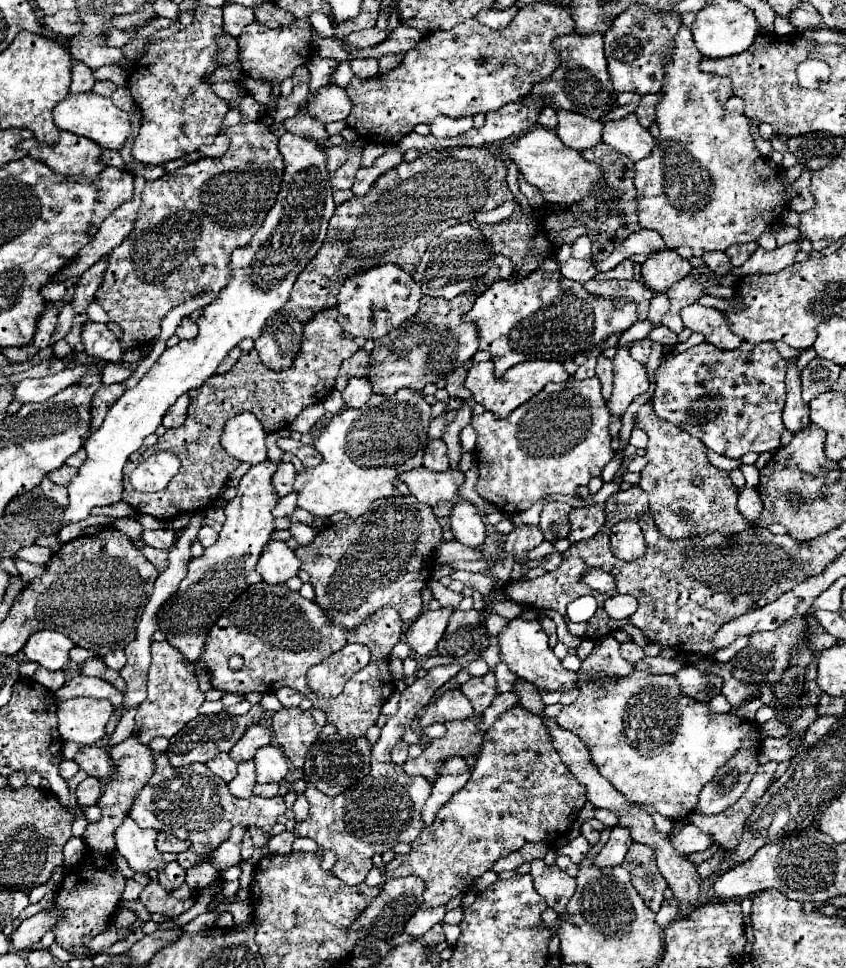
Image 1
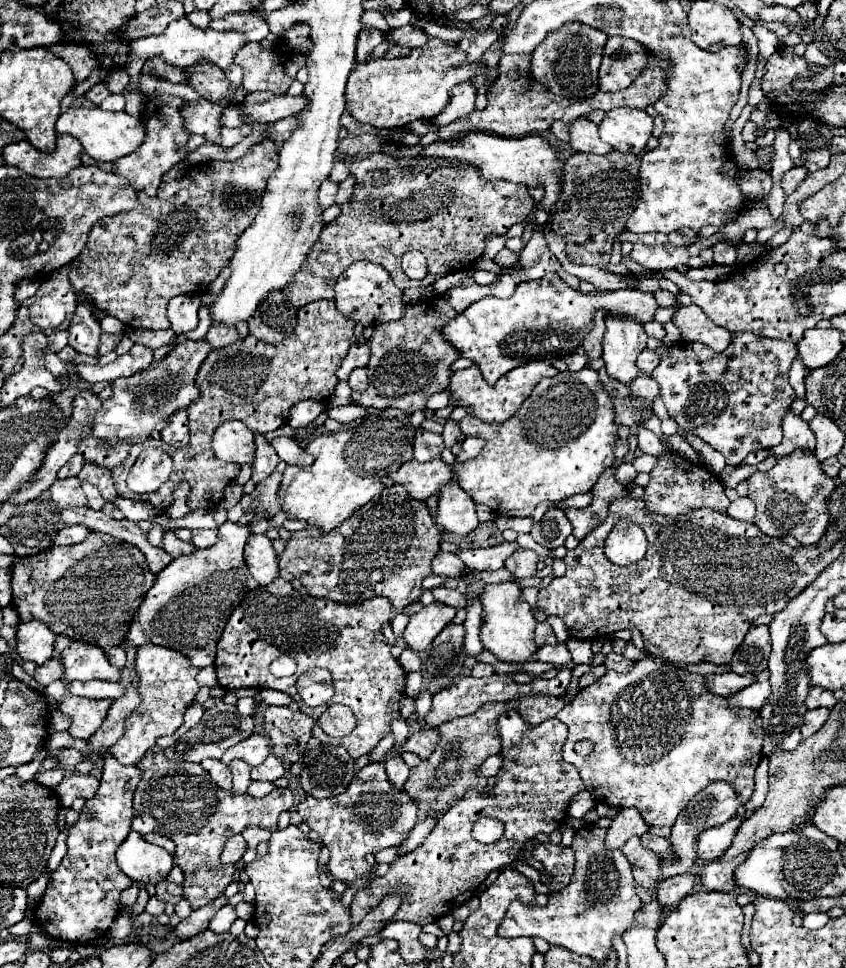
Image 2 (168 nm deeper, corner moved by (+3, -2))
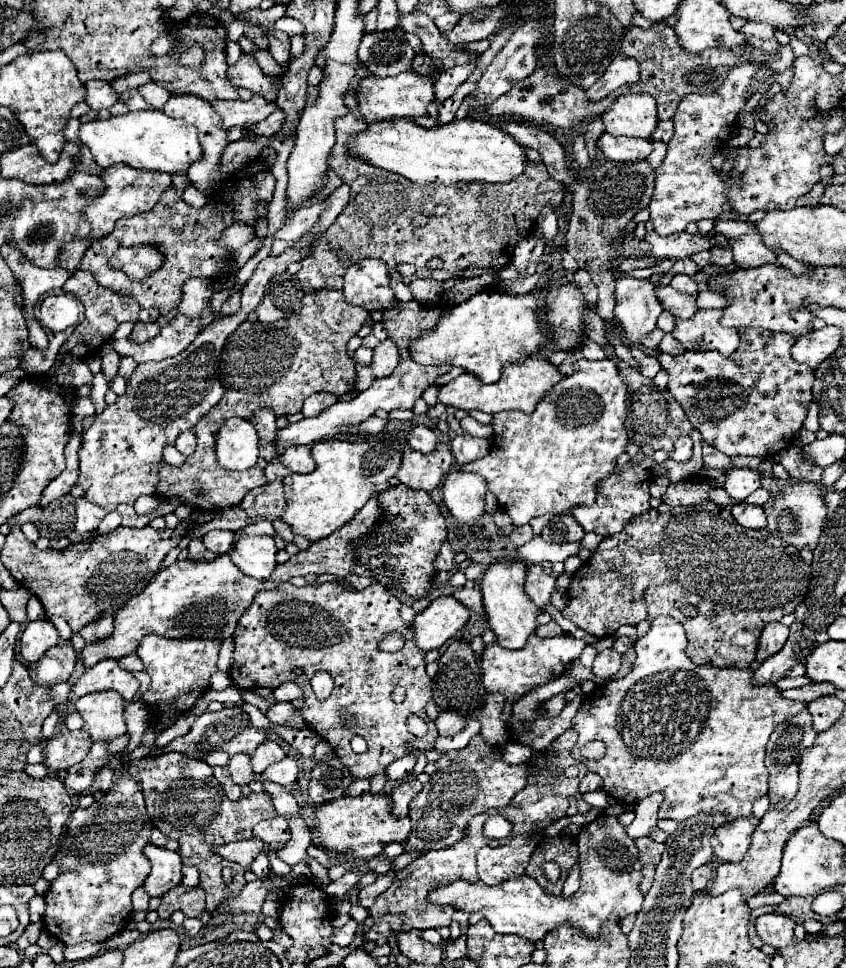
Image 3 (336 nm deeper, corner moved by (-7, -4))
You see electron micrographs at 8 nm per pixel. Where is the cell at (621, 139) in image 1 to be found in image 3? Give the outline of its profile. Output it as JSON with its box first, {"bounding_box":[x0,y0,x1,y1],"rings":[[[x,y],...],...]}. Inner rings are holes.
{"bounding_box":[603,92,657,138],"rings":[[[625,92],[603,112],[605,130],[613,136],[651,138],[657,126],[657,108],[651,94]]]}

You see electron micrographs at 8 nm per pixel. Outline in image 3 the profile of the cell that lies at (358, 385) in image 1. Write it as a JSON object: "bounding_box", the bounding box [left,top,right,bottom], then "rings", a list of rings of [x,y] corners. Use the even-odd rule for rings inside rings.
{"bounding_box":[371,338,399,378],"rings":[[[385,338],[383,342],[379,342],[379,346],[373,348],[371,370],[375,378],[391,374],[397,368],[397,364],[399,364],[399,348],[391,338]]]}

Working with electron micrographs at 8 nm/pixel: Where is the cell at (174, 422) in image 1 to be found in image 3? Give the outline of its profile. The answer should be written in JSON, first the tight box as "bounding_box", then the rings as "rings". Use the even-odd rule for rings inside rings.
{"bounding_box":[175,430,195,456],"rings":[[[191,430],[183,432],[183,434],[177,438],[177,442],[175,442],[175,448],[177,448],[181,454],[185,454],[185,456],[191,456],[191,454],[193,454],[193,450],[195,450],[195,434],[193,434]]]}

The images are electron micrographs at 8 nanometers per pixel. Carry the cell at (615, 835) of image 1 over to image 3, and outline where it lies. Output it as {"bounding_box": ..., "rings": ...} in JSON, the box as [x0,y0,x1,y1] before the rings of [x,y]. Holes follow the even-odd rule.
{"bounding_box":[627,792,663,838],"rings":[[[655,792],[643,800],[639,800],[635,806],[635,820],[631,822],[631,826],[627,828],[627,834],[631,838],[639,838],[639,836],[649,836],[649,830],[657,824],[657,810],[659,804],[663,802],[663,794]]]}

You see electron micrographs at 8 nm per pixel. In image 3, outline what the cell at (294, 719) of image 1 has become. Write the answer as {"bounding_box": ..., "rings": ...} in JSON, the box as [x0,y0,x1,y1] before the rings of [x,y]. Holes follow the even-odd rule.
{"bounding_box":[265,702,299,726],"rings":[[[277,702],[277,704],[271,704],[265,714],[267,714],[267,718],[269,718],[273,724],[285,726],[295,712],[299,712],[299,710],[295,710],[289,702]]]}

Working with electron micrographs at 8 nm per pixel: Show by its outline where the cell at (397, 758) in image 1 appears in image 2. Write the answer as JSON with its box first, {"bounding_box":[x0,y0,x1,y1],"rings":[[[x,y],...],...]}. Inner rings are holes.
{"bounding_box":[385,754,409,788],"rings":[[[393,754],[391,758],[387,758],[385,768],[387,768],[389,780],[391,780],[397,788],[403,788],[405,780],[407,780],[407,776],[409,776],[409,766],[403,762],[401,754]]]}

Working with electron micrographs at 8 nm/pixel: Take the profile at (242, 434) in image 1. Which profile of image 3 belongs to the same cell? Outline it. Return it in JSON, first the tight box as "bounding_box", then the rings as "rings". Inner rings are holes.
{"bounding_box":[215,418,257,470],"rings":[[[229,418],[215,438],[217,462],[227,470],[247,470],[257,464],[257,432],[249,420]]]}

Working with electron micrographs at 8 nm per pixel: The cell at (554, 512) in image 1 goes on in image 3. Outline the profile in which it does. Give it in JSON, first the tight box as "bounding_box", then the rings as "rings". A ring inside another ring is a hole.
{"bounding_box":[541,514,585,544],"rings":[[[561,514],[561,516],[553,516],[549,520],[549,524],[543,528],[541,538],[545,542],[553,542],[553,544],[561,544],[561,542],[573,542],[575,538],[583,538],[585,532],[583,528],[575,522],[575,518],[571,518],[571,514]]]}

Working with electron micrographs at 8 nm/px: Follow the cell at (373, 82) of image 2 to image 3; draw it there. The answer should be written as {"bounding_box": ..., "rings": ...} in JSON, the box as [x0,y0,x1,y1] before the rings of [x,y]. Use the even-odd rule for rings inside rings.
{"bounding_box":[355,70,435,122],"rings":[[[407,70],[399,76],[387,76],[387,78],[375,78],[367,76],[363,78],[357,88],[355,88],[355,98],[361,116],[367,122],[375,120],[387,120],[387,118],[417,118],[417,116],[427,116],[427,104],[435,102],[433,92],[435,92],[435,80],[425,80],[423,76],[415,74],[413,70]]]}

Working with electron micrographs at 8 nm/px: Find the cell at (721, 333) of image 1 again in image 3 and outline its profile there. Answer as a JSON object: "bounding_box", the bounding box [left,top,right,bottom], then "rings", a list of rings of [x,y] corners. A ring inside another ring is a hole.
{"bounding_box":[671,310,739,356],"rings":[[[699,310],[689,320],[677,320],[671,332],[685,350],[707,352],[717,350],[723,356],[731,356],[739,346],[739,334],[735,328],[721,326],[723,310]]]}

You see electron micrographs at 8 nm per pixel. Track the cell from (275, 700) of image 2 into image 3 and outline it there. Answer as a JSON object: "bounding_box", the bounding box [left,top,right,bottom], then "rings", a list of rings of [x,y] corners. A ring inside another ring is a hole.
{"bounding_box":[273,682,303,702],"rings":[[[295,682],[281,684],[279,688],[273,690],[273,698],[275,698],[277,702],[291,702],[291,700],[301,698],[301,696],[303,696],[303,690],[301,690],[301,686],[295,684]]]}

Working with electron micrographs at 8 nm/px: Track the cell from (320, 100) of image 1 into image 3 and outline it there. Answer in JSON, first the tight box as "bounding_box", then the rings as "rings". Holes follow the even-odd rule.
{"bounding_box":[209,96,277,128],"rings":[[[253,96],[249,102],[245,100],[211,100],[209,102],[215,112],[221,118],[223,128],[233,128],[233,126],[245,126],[245,124],[257,124],[265,120],[277,106],[273,102],[263,100],[261,96]]]}

